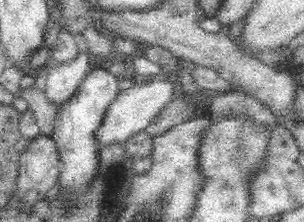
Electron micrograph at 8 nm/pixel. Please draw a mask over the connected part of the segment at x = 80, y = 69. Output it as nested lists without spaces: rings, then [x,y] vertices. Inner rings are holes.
[[[82,48],[73,62],[69,62],[65,66],[51,66],[47,71],[47,82],[44,90],[45,99],[49,100],[51,105],[59,108],[73,97],[73,94],[94,69],[91,58],[91,52]]]

